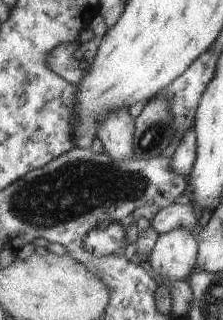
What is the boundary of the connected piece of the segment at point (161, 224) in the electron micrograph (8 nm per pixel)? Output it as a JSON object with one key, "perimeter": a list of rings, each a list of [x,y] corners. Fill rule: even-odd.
{"perimeter":[[[179,200],[160,208],[151,221],[152,229],[158,234],[184,227],[196,234],[200,228],[194,208],[184,200]]]}

